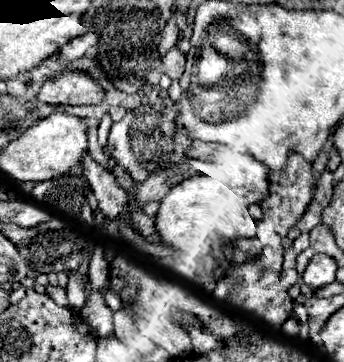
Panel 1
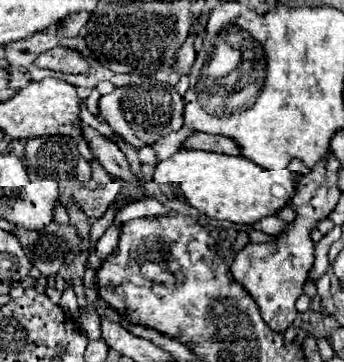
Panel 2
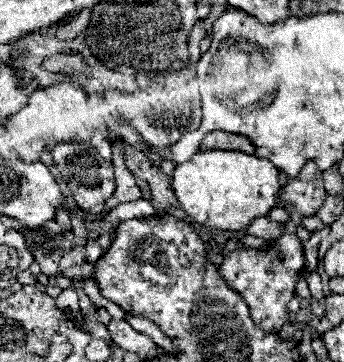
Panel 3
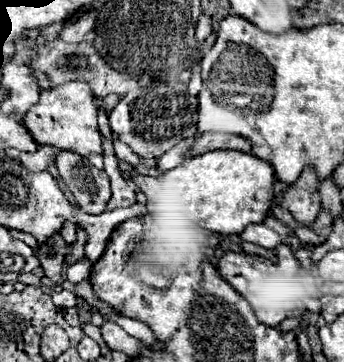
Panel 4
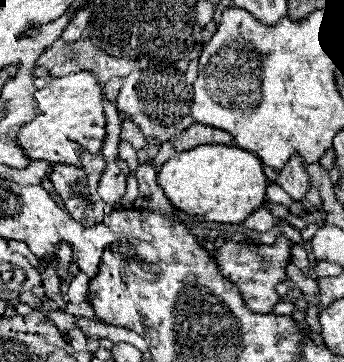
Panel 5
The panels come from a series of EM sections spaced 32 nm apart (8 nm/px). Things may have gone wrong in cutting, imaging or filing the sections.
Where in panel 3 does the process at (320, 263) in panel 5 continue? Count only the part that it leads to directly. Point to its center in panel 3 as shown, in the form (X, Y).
(340, 286)

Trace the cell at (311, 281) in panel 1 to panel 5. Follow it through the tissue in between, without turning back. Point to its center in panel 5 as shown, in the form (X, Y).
(332, 244)

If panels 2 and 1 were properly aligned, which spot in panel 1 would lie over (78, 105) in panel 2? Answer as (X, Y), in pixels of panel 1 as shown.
(89, 141)

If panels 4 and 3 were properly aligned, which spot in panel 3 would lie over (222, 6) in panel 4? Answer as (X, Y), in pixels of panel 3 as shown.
(220, 7)

